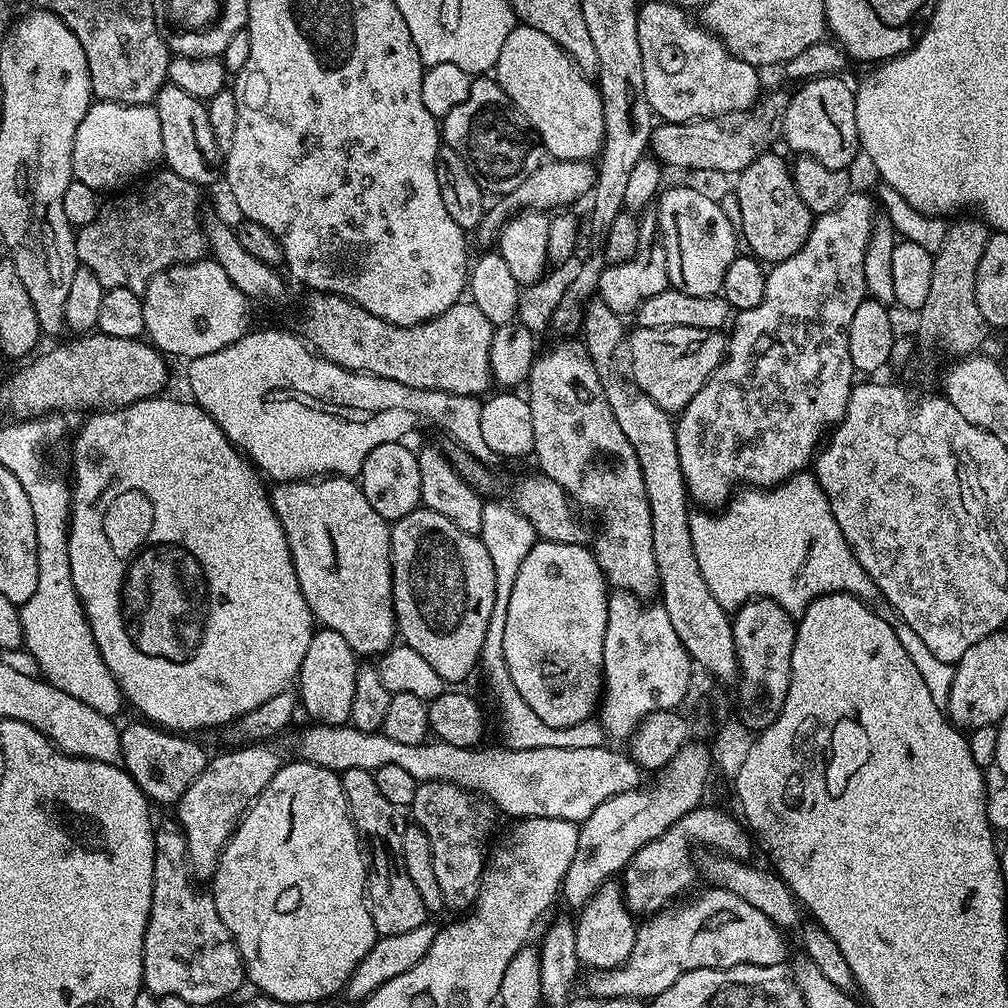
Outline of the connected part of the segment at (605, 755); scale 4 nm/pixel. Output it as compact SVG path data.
M313 723L312 728L306 729L296 740L295 755L301 760L322 766L326 770L337 774L346 770L366 770L376 772L378 766L399 766L418 782L425 780L441 780L457 784L459 788L477 793L492 804L495 804L501 813L511 818L562 818L583 822L610 798L623 792L640 788L640 775L642 769L631 755L615 752L609 746L586 746L585 748L539 748L538 750L518 750L507 746L500 748L459 748L439 742L425 742L406 746L403 742L394 742L394 738L386 738L383 731L363 732L343 724Z

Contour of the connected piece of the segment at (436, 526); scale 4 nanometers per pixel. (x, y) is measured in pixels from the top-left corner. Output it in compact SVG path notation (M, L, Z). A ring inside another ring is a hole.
M423 506L414 509L410 514L406 514L401 520L395 521L391 525L392 529L392 605L396 611L396 626L398 636L408 647L418 650L426 662L435 672L444 679L445 685L456 686L459 680L464 680L476 666L481 663L480 655L482 654L482 642L486 638L486 626L490 626L490 614L494 614L494 565L490 562L490 554L486 554L486 546L482 546L479 535L463 532L450 522L450 518L442 518L434 510Z

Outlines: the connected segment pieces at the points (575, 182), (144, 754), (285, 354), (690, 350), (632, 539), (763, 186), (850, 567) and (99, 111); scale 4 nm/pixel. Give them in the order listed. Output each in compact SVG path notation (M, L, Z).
M545 159L514 190L503 193L496 205L489 207L480 220L480 224L474 229L474 240L480 246L492 246L497 243L501 228L508 223L510 217L525 210L560 210L565 206L572 206L575 200L580 200L593 191L596 184L597 165L587 160L554 160Z
M147 722L140 724L123 725L120 728L120 759L124 771L134 778L144 795L153 805L175 805L176 801L186 794L190 782L202 774L202 770L208 765L209 753L204 753L200 744L195 744L195 739L184 734L167 731L155 727Z
M252 330L238 342L187 365L191 399L218 422L228 441L239 448L269 481L306 480L325 474L359 477L370 450L403 441L404 435L414 431L416 424L433 424L441 428L453 440L453 445L469 452L475 460L488 462L493 459L493 452L482 438L481 401L477 397L446 394L442 390L418 390L402 386L402 382L369 376L366 372L348 372L326 357L317 356L299 335L296 336L288 332Z
M666 326L665 328L633 327L626 336L626 356L630 379L640 391L662 410L669 414L679 414L706 386L710 374L722 361L728 350L725 333L720 330L702 330L698 326Z
M564 338L561 344L556 344L553 348L548 348L539 353L532 361L532 369L526 381L526 399L530 406L530 422L534 422L534 460L540 463L539 471L543 475L549 476L581 509L589 508L596 515L596 520L600 523L600 529L595 529L594 539L590 548L594 553L598 566L604 572L604 579L613 589L621 592L629 592L641 598L652 598L660 591L660 575L658 574L658 562L654 562L654 534L652 533L652 523L650 522L650 502L646 498L646 482L642 482L642 466L638 466L638 454L634 454L634 446L630 446L630 438L622 434L622 426L618 426L618 418L614 418L614 410L610 410L610 402L606 402L604 387L600 381L598 370L590 358L588 348L579 339Z
M776 150L766 151L761 156L756 156L754 162L750 162L750 166L746 166L746 170L739 172L735 180L736 208L740 211L738 228L742 233L743 243L744 240L748 243L747 251L768 266L781 264L786 258L798 254L798 250L802 250L802 246L812 229L814 213L808 209L806 202L802 202L802 198L794 186L789 161L784 161L776 153Z
M811 471L797 472L795 476L773 488L745 487L737 491L723 509L715 514L708 510L693 511L690 526L694 558L698 558L702 578L706 578L710 594L718 598L718 606L723 608L738 610L749 600L767 598L778 602L782 610L803 614L810 602L827 592L849 592L865 602L877 599L876 584L846 542L830 510L830 502Z
M97 101L88 108L86 117L75 132L71 154L73 179L97 192L103 192L104 189L109 192L120 190L131 185L134 182L132 180L141 173L144 176L153 171L163 161L163 155L162 128L153 105Z

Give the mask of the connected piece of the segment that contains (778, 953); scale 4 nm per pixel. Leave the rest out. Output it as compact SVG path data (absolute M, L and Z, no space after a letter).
M717 886L710 890L689 904L681 903L647 917L637 927L630 958L618 968L589 971L587 991L602 998L628 996L631 1000L647 1001L662 994L662 990L670 990L690 970L733 968L739 964L783 965L785 933L737 894Z

